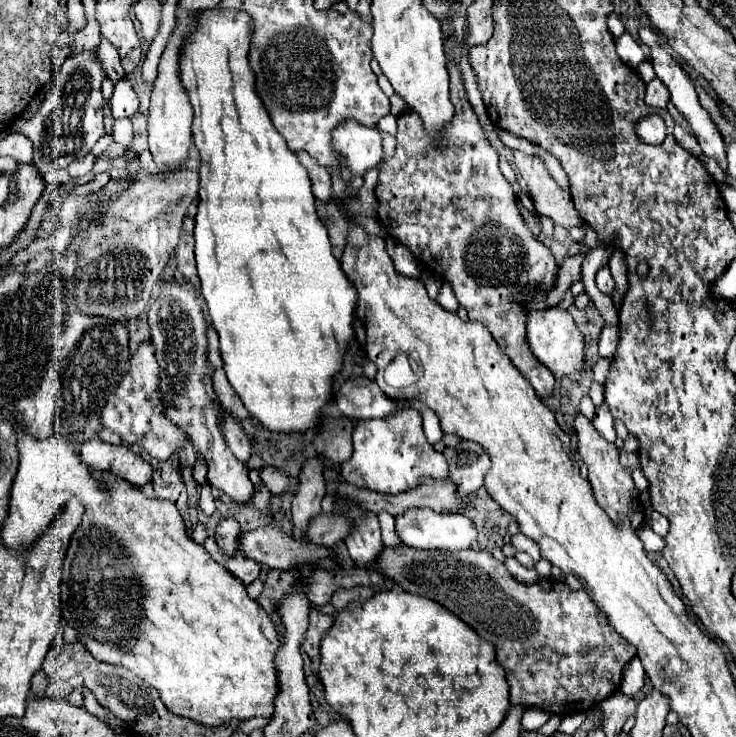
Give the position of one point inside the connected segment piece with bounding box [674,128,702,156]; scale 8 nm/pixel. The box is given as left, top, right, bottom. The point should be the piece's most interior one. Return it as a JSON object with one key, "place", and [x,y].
{"place":[688,142]}

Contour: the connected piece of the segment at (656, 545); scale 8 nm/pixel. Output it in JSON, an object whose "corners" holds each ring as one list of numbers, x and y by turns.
{"corners":[[646,524,638,528,638,534,640,534,640,540,644,542,644,550,646,550,648,554,650,554,650,552,654,552,654,554,664,552,664,548,666,548,666,540,664,540,662,536,658,536,656,532,652,532]]}

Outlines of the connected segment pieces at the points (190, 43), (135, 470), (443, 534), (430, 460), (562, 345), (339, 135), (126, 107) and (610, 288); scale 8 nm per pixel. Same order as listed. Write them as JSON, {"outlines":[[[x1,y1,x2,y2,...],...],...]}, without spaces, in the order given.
{"outlines":[[[206,8,204,12,196,12,198,26,194,32,190,32,182,54,180,54,180,80,182,86,190,98,192,110,194,110,194,124,192,124,192,134,194,134,194,146,200,154,200,190,198,190,198,214,196,214,196,266,198,266,198,276,202,282,202,296,208,304,208,314,214,330,220,336,220,354,224,360,224,370,228,376,228,382,232,388,238,392,240,400,248,408,250,416,256,418,264,428,272,432,306,432,308,428,316,428,322,406,330,402,332,398,332,380,334,374,342,366,342,356,346,354,346,346,352,336,352,320,354,320,354,304,356,304,356,292,350,284,350,280,344,276,340,264,332,256,330,250,330,240,326,226,320,222,314,206,314,194,312,194,312,182,306,172,306,168,298,162,296,154,288,150,286,140,276,132,272,126,270,114,264,108,260,96,256,94,256,76,250,68,248,62,248,52,250,52,250,38,252,38,252,18,244,10,236,8]],[[94,438,82,444,80,458,84,464,94,466,94,470,104,470,106,474,122,478,136,488,146,486,152,478,152,466,124,444,114,446]],[[410,508,396,516,396,534,404,546,424,550,460,550,476,546,476,528,464,514,438,514,430,508]],[[396,410,386,418,358,420,352,430,352,444,352,458,342,464,342,478,352,486,382,494,400,494,416,488,424,476,448,480,446,458,426,440,422,416,416,410]],[[558,306,546,310,532,310,528,314,526,330,528,330,528,344,534,356,546,368,550,368,558,380,568,378,574,384,580,384,586,368,586,344,584,344,584,334,578,330,574,318]],[[344,120,334,128,332,140,352,174,364,174,382,160,382,136,378,128,366,128,356,120]],[[118,80,114,84,114,96,110,100,114,119,130,117,138,111,140,100,128,80]],[[604,266,604,268,600,268,596,272,596,284,598,284,598,288,604,294,612,296,612,292,614,292,614,280,612,280,612,274,610,274,610,268,608,266]]]}

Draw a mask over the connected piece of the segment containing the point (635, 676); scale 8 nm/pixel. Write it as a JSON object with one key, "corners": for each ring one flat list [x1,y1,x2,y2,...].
{"corners":[[632,658,628,668,624,670,624,680,620,684,620,692,626,696,634,696,644,686,644,668,640,664,640,658]]}

